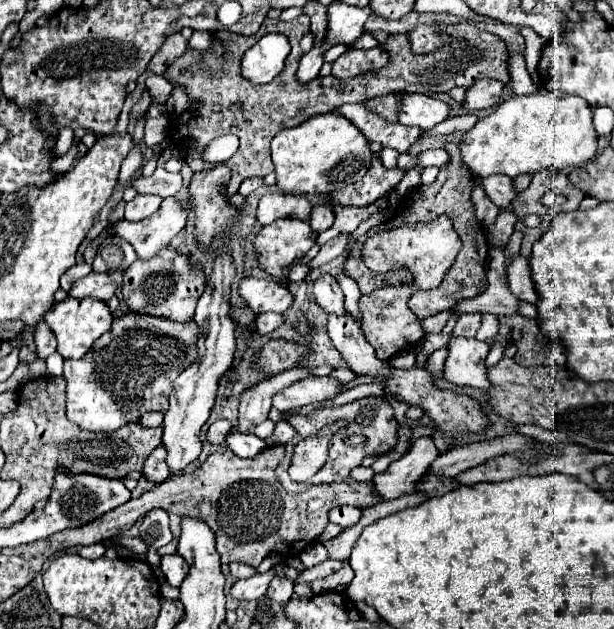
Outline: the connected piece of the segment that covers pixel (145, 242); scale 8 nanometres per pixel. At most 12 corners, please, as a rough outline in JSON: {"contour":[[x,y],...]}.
{"contour":[[166,197],[138,223],[122,219],[114,233],[140,259],[150,259],[184,229],[186,207]]}

